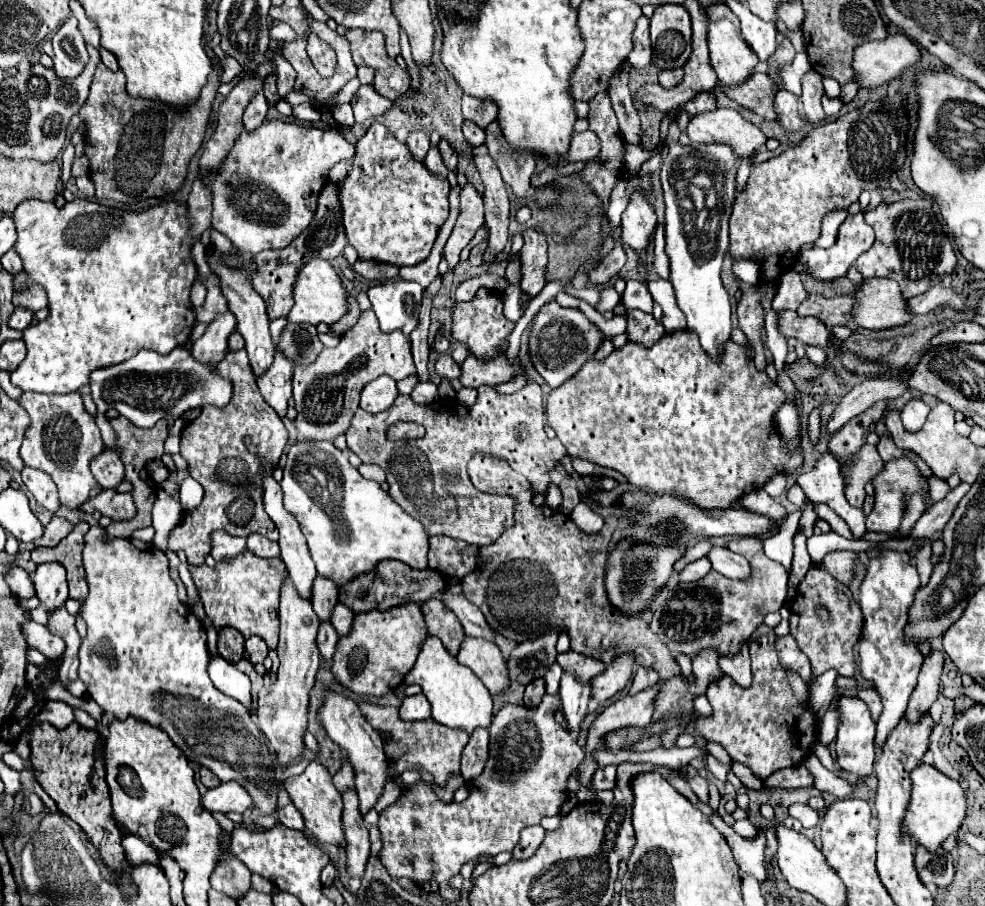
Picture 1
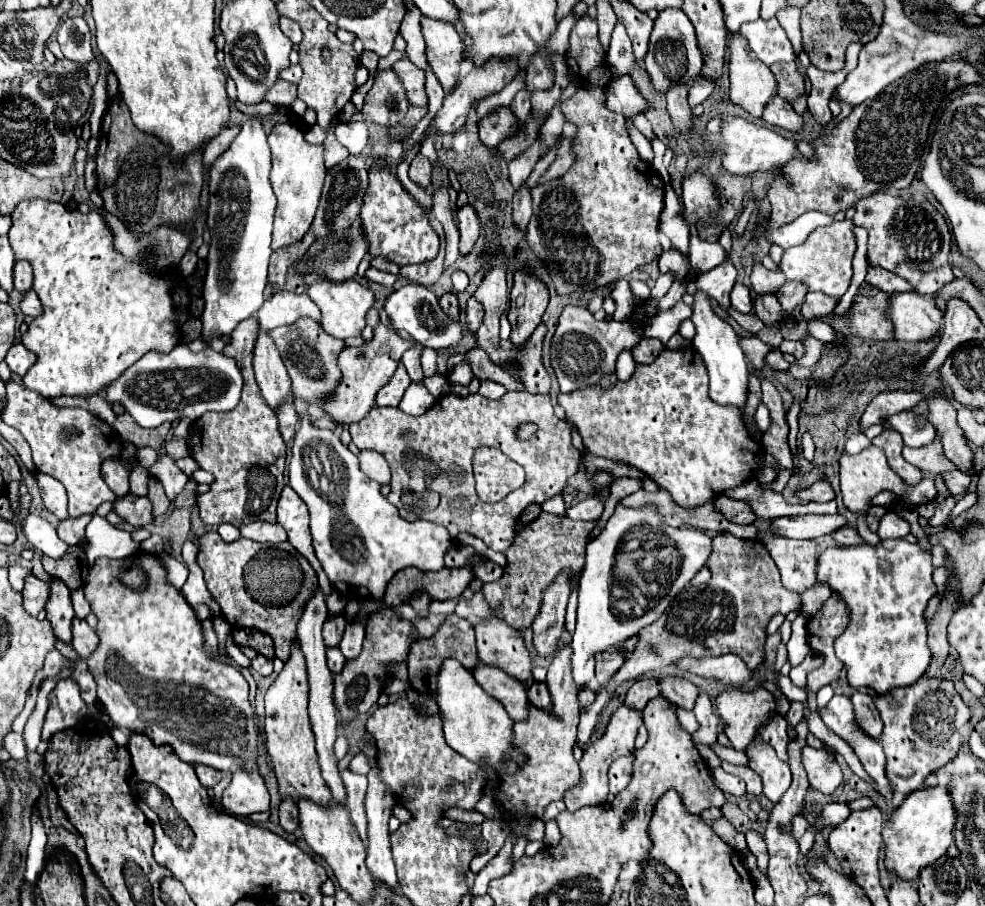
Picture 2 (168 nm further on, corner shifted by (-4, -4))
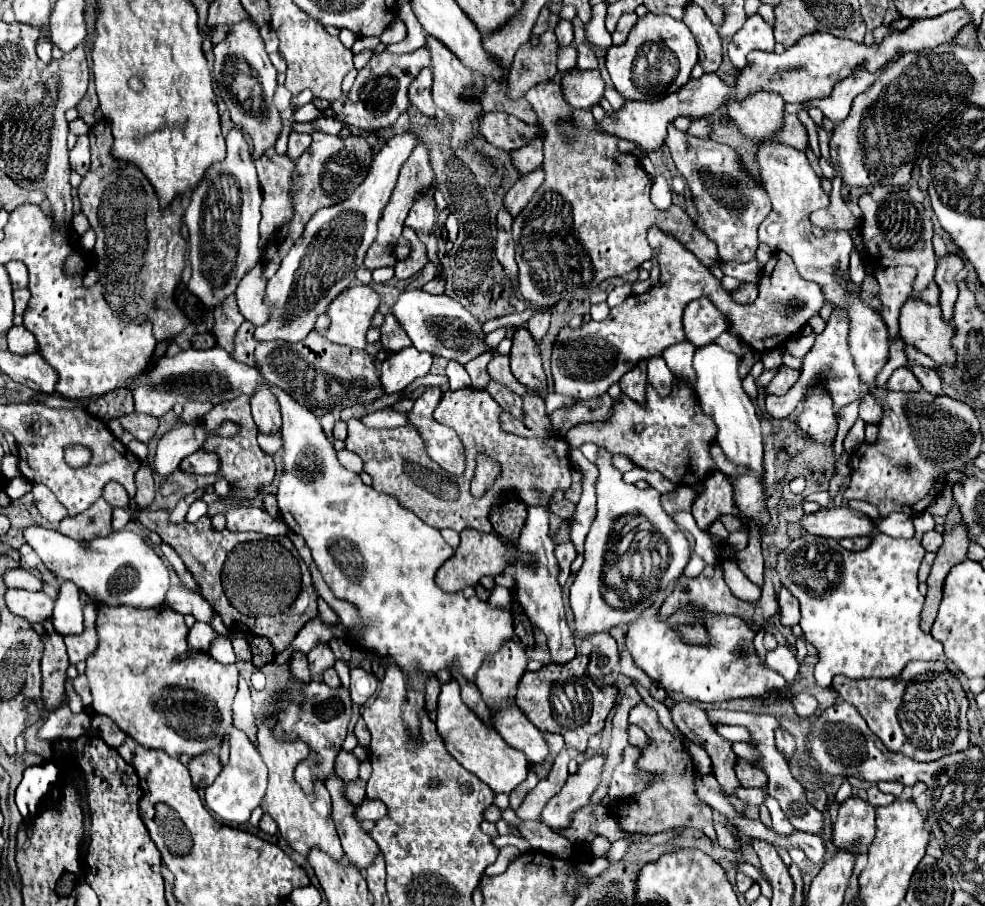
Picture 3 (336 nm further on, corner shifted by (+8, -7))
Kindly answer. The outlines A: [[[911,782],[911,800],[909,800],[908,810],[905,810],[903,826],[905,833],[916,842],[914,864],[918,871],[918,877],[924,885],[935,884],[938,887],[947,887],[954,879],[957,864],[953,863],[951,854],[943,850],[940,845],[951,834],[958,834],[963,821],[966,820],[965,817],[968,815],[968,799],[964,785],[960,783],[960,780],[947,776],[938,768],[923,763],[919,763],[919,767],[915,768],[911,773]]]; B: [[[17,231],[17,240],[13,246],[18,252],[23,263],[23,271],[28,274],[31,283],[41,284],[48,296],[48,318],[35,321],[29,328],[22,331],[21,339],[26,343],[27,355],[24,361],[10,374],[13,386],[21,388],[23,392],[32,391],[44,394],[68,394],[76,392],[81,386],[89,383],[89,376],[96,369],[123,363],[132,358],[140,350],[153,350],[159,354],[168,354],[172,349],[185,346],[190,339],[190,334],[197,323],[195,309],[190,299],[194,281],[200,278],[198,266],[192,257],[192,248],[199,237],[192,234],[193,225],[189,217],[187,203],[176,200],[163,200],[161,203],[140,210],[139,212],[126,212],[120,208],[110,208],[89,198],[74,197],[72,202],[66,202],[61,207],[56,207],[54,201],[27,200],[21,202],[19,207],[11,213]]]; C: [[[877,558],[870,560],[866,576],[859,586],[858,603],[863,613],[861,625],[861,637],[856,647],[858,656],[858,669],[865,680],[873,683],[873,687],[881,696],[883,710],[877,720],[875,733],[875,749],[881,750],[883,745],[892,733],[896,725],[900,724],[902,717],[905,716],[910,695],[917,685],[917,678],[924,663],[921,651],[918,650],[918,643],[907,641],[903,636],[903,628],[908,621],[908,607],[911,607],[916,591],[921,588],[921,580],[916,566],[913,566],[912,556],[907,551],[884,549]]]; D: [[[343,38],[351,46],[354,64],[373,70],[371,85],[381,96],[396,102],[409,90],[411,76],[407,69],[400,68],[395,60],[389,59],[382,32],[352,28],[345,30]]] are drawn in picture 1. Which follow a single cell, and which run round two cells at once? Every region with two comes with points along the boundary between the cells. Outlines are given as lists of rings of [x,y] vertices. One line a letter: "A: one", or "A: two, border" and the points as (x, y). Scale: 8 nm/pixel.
A: two, border (916, 842), (931, 850), (940, 847)
B: one
C: one
D: one

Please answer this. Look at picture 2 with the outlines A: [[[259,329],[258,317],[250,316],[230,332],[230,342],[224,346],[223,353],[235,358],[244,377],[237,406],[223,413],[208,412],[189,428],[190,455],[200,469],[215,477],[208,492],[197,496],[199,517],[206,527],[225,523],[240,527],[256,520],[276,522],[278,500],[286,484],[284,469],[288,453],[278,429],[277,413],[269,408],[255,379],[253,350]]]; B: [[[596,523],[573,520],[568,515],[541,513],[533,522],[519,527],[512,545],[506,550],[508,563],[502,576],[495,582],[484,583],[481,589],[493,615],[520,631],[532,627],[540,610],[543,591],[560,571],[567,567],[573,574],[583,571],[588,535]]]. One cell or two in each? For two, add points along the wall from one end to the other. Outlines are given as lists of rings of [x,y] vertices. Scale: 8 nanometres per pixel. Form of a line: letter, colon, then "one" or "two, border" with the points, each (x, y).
A: one
B: one

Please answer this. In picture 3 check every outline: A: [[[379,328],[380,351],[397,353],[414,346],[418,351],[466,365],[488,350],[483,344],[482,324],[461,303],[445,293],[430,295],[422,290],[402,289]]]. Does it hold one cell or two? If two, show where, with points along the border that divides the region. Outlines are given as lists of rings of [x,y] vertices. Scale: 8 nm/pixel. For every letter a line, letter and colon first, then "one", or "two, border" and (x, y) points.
A: two, border (389, 314), (410, 339), (412, 345)

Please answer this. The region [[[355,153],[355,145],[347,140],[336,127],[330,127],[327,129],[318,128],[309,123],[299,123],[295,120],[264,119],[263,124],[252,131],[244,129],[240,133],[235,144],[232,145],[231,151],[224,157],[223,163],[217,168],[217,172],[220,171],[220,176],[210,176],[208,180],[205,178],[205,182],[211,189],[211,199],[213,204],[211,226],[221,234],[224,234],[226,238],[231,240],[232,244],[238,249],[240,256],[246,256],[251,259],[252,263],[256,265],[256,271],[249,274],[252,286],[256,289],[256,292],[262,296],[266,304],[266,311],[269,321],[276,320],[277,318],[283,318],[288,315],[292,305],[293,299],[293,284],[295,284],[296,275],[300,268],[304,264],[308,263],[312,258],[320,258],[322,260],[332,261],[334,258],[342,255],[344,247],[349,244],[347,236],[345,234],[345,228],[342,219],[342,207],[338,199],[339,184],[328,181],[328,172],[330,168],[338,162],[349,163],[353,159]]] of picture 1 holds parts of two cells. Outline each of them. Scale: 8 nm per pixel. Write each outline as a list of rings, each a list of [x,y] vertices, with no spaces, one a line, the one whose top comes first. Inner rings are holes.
[[[264,119],[263,124],[252,131],[244,129],[231,151],[217,168],[220,176],[210,176],[205,182],[211,189],[213,204],[211,226],[238,249],[240,256],[251,258],[264,250],[282,249],[307,230],[317,210],[320,192],[328,181],[330,168],[338,162],[349,163],[353,159],[355,145],[347,140],[336,127],[318,128],[295,120]]]
[[[327,181],[324,189],[320,192],[317,210],[310,221],[310,225],[297,240],[292,241],[290,245],[282,249],[264,250],[255,254],[255,256],[251,256],[252,263],[256,265],[256,271],[249,274],[249,279],[266,304],[269,321],[286,317],[290,312],[294,304],[293,284],[295,284],[298,271],[304,264],[308,263],[312,258],[332,261],[342,255],[344,247],[349,244],[345,234],[338,192],[339,184]]]

